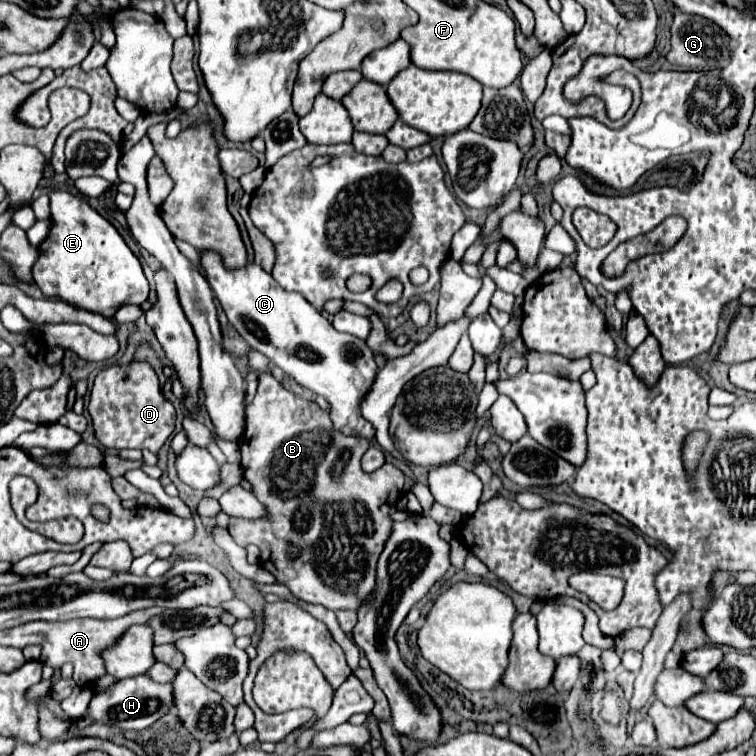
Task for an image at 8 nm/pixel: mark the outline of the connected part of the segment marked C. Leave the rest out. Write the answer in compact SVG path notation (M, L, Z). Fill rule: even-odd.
M203 252L201 264L229 322L247 340L247 344L269 356L273 364L295 378L303 388L325 396L331 404L331 420L339 432L373 440L375 430L359 412L359 402L373 384L377 370L369 346L361 338L337 332L331 322L299 292L283 290L275 278L257 264L227 270L223 268L221 258L213 252Z

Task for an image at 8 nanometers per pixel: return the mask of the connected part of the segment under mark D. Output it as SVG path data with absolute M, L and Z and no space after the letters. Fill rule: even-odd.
M131 362L129 366L111 365L95 378L87 406L97 440L109 450L149 448L157 454L175 432L175 408L163 396L157 374L147 362Z

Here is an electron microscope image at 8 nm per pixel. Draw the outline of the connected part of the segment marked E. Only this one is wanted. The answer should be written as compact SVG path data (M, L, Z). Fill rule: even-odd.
M61 190L49 198L51 228L33 266L35 284L45 298L57 298L79 310L93 310L103 316L115 316L125 304L143 304L149 296L149 282L139 258L129 250L121 234L83 198Z

